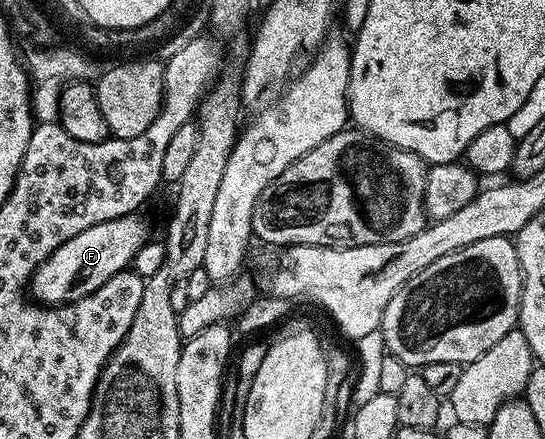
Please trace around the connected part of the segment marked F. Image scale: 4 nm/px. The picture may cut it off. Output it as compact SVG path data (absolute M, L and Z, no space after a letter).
M136 214L94 224L94 228L86 228L86 232L70 236L66 244L59 246L33 272L31 297L45 306L62 306L74 300L82 300L82 296L90 296L90 292L102 288L102 284L106 284L110 276L129 269L134 256L138 256L138 248L145 246L149 240L148 226Z

